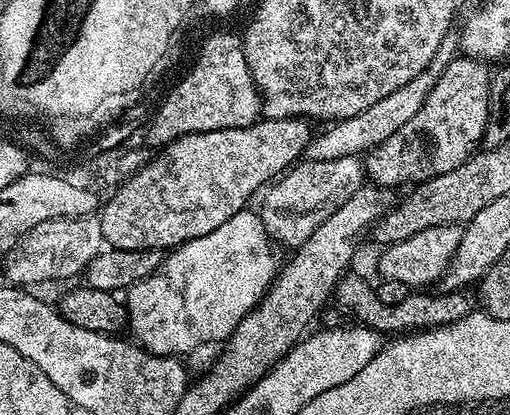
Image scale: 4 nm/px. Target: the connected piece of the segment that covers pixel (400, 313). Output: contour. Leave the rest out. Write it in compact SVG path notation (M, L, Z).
M346 275L336 284L335 304L352 317L356 316L353 318L359 324L368 325L371 329L376 329L385 335L391 335L391 333L408 335L413 331L443 329L444 326L454 324L474 309L474 301L472 305L471 299L467 297L469 294L464 291L412 291L406 299L402 299L402 303L397 305L382 303L382 299L378 299L373 282L352 276Z

